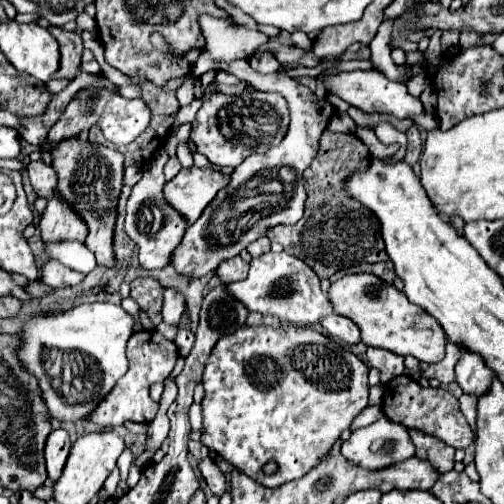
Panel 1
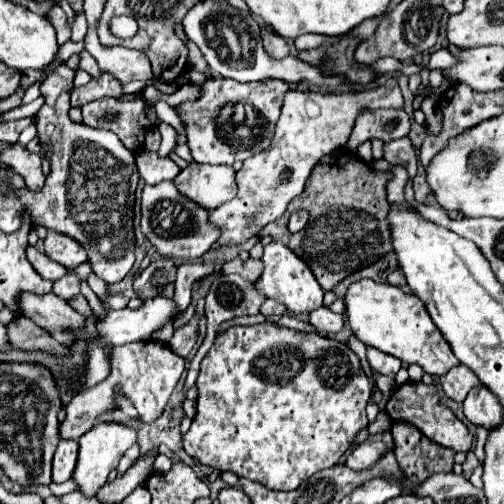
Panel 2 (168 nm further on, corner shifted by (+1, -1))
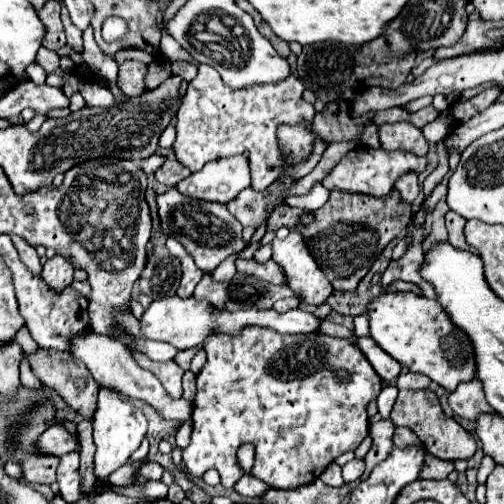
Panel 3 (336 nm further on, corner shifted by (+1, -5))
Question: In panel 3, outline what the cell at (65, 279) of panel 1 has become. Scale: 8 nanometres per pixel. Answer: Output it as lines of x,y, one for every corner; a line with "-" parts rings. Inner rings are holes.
12,235
12,243
14,243
14,247
18,249
22,263
24,263
30,271
42,275
42,263
40,263
40,257
38,257
38,253
34,251
34,247
28,245
24,239
20,239
18,235

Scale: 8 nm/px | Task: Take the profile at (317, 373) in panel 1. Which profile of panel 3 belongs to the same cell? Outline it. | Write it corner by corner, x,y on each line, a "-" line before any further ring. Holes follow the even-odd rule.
246,327
244,331
240,331
240,335
212,335
204,341
204,349
208,353
208,361
202,367
202,371
198,373
198,381
196,381
196,399
194,399
194,411
192,411
192,423
194,423
194,431
192,431
192,439
190,445
186,449
182,449
182,461
188,467
188,471
194,477
202,477
206,469
216,469
220,473
220,483
224,487
232,487
242,475
244,469
240,467
238,459
236,459
236,451
240,445
244,443
252,443
254,445
254,467
252,467
252,475
260,481
264,481
268,487
272,489
296,489
300,485
312,483
320,477
320,473
342,453
346,451
356,451
356,447
362,443
362,439
368,435
368,415
366,415
366,405
378,397
380,389
382,389
382,381
376,375
376,371
372,371
372,365
364,359
362,351
358,351
358,347
354,345
354,341
350,339
336,339
330,335
322,335
322,333
310,333
310,335
282,335
276,331
270,331
268,327

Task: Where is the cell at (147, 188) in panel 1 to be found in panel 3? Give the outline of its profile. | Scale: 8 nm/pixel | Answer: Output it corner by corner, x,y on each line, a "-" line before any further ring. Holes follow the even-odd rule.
170,189
166,193
156,195
156,205
160,229
166,235
172,235
176,241
180,241
184,249
194,257
194,263
206,273
214,271
218,263
224,261
228,255
240,253
246,247
246,243
242,241
242,225
230,215
226,205
198,201
182,195
178,189

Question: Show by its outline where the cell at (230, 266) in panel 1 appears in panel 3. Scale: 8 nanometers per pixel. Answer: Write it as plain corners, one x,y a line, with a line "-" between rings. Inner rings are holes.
236,259
236,271
238,273
246,273
252,275
264,283
272,283
272,285
282,285
284,283
284,273
282,269
270,259
268,263
258,263
254,259

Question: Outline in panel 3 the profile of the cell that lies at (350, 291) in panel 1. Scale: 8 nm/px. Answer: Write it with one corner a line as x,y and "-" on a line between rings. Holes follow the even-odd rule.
410,291
380,293
368,303
366,315
370,339
410,371
430,377
446,391
454,391
458,383
474,379
472,345
462,331
456,331
436,299
414,295

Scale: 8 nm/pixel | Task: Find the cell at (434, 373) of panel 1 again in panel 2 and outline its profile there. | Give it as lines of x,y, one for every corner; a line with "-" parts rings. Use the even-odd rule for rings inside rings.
458,365
458,367
452,367
452,371
448,371
448,375
440,377
440,385
444,389
444,393
456,401
456,403
462,403
468,393
476,387
480,387
482,383
476,379
476,375
464,367
464,365

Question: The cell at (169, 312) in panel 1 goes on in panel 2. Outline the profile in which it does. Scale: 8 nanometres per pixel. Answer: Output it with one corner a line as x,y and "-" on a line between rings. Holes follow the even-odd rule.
214,259
208,261
208,263
182,263
178,267
178,277
176,277
176,293
174,293
174,299
176,303
180,303
180,307
188,307
190,305
190,289
192,289
192,283
196,279
202,279
210,273
214,273

